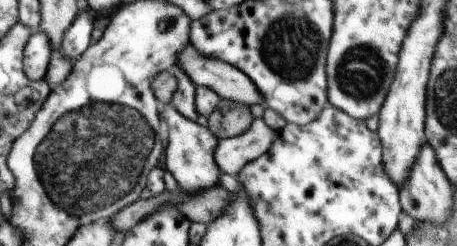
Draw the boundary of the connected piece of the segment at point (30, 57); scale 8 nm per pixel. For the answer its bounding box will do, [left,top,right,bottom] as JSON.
[23,31,51,81]

